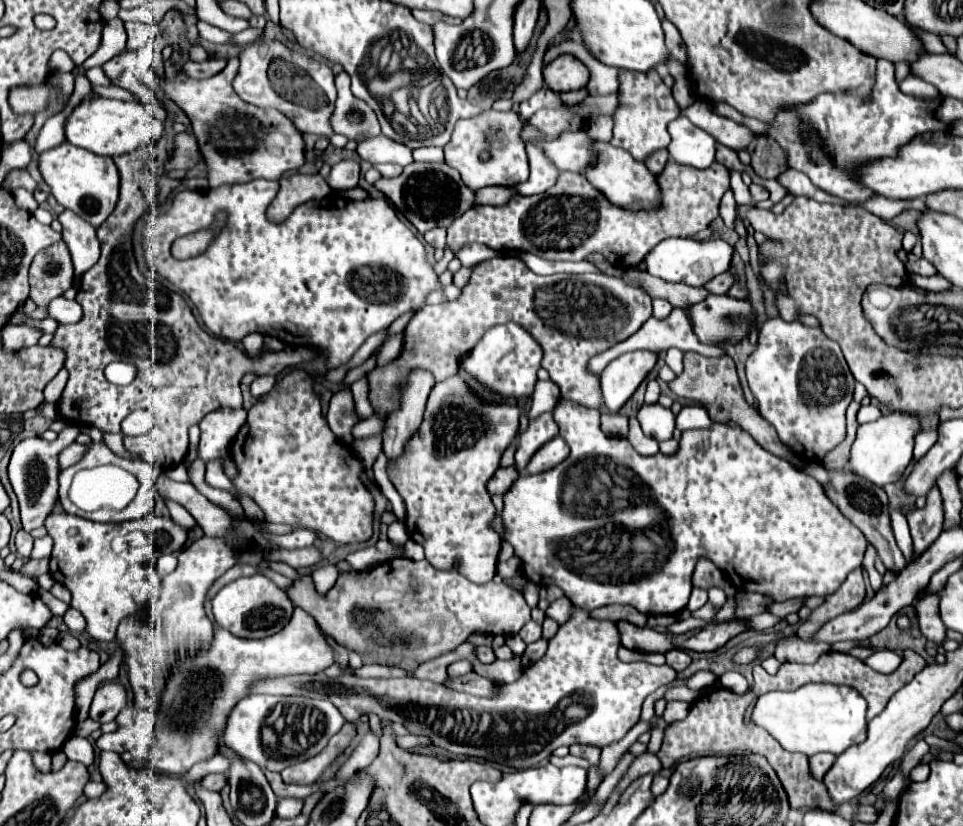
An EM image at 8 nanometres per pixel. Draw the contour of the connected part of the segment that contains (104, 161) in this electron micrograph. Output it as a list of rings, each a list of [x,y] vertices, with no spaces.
[[[61,143],[49,151],[43,151],[37,157],[37,167],[43,181],[51,187],[51,195],[57,203],[71,209],[93,227],[99,227],[115,209],[119,197],[119,173],[111,157],[101,157],[71,143]]]

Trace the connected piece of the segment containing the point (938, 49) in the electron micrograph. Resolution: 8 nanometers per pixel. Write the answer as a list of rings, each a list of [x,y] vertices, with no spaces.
[[[921,30],[917,31],[917,35],[927,51],[932,53],[947,53],[947,49],[945,49],[945,45],[941,43],[938,35]]]

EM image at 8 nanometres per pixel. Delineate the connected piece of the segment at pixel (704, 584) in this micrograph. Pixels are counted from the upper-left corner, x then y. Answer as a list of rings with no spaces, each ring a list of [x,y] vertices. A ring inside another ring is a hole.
[[[701,559],[695,567],[695,573],[693,573],[693,585],[703,589],[703,591],[709,591],[713,587],[721,587],[725,591],[727,597],[735,595],[735,587],[733,583],[727,579],[727,575],[723,571],[719,571],[711,561],[707,559]]]

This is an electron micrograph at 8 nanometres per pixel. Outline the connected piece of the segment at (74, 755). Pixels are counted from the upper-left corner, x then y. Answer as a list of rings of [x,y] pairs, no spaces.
[[[75,737],[75,739],[71,739],[67,745],[65,745],[65,755],[67,755],[67,759],[71,759],[71,761],[77,761],[77,763],[85,763],[87,767],[93,763],[93,759],[95,759],[95,749],[93,749],[93,745],[85,739],[85,737]]]

